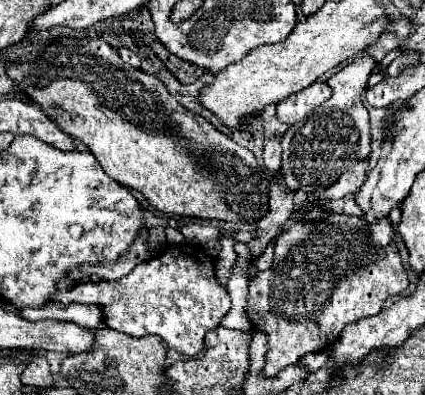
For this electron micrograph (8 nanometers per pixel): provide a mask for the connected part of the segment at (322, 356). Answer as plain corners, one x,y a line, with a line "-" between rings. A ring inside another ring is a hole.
320,351
320,353
306,355
302,361
304,365
308,365
308,371
318,371
322,365
328,363
328,357
330,357
330,351

